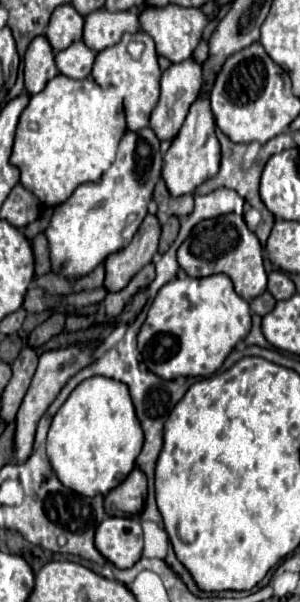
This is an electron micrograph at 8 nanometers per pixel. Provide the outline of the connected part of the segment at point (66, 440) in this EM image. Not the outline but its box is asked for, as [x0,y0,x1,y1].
[47,376,143,496]

